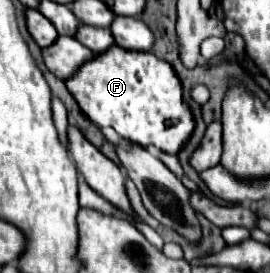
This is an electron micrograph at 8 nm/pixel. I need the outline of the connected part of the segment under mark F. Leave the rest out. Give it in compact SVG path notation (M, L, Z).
M114 46L114 50L110 50L110 54L104 56L96 56L94 62L86 62L86 66L74 76L70 78L70 82L66 82L68 90L72 92L72 96L76 98L80 110L100 128L112 128L116 130L116 134L124 140L130 140L138 146L156 146L158 150L166 152L166 154L178 154L186 142L192 138L196 122L192 116L190 106L184 102L184 88L182 88L182 80L176 76L174 68L164 62L158 60L152 52L130 52L130 50L122 50L120 46Z

